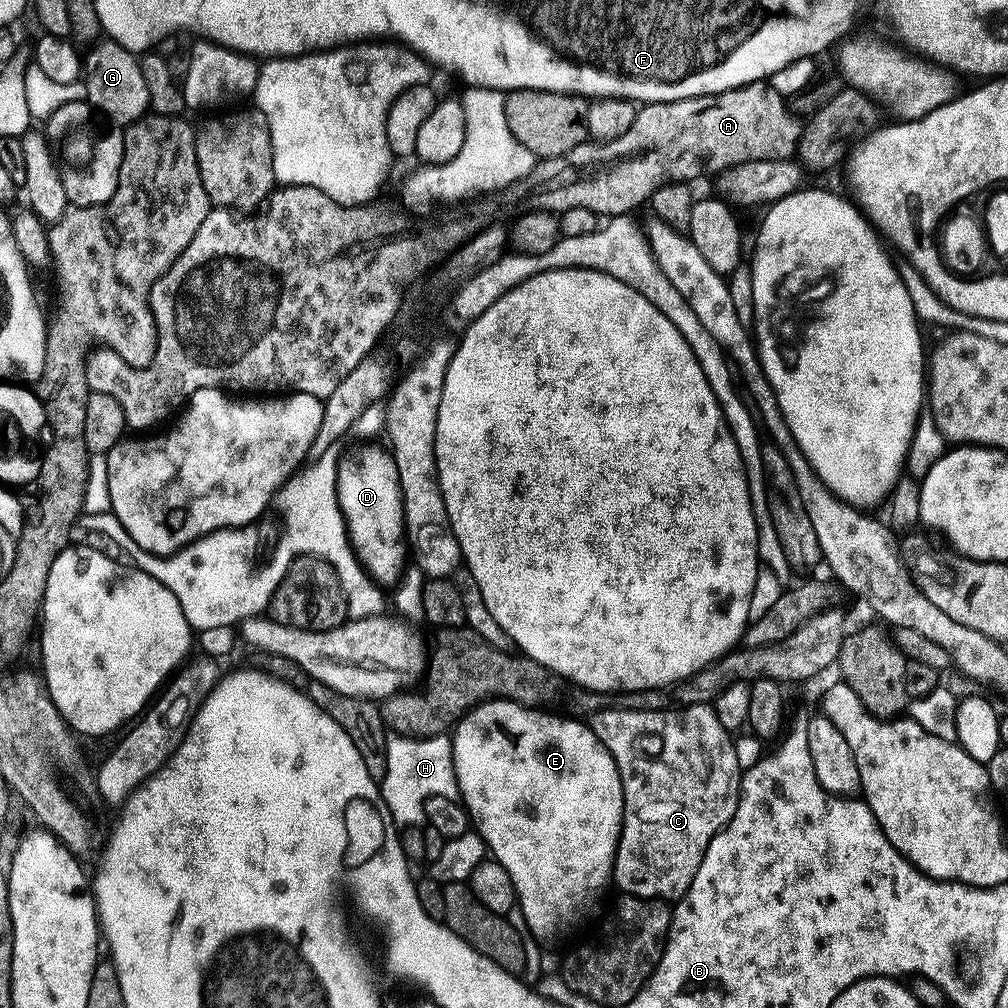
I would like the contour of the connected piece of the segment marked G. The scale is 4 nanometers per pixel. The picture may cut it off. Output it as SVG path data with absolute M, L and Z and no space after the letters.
M100 38L82 56L82 83L86 86L86 100L93 109L109 116L116 126L127 126L139 120L149 111L146 78L142 78L142 66L137 53L123 48L111 38Z

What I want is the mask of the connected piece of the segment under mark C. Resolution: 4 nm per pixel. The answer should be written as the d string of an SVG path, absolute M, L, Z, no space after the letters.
M689 704L673 710L662 712L642 712L640 710L626 710L625 708L604 708L590 717L592 733L602 742L602 746L614 758L616 769L620 775L620 785L624 795L624 819L620 825L620 841L616 843L616 854L612 858L611 879L621 889L621 893L638 896L645 900L675 901L688 895L688 887L694 882L694 874L698 874L698 866L702 866L702 858L714 838L714 834L721 832L730 822L732 811L740 797L739 791L734 790L738 784L738 765L736 763L736 746L733 737L724 729L722 722L718 722L716 710L712 704Z

